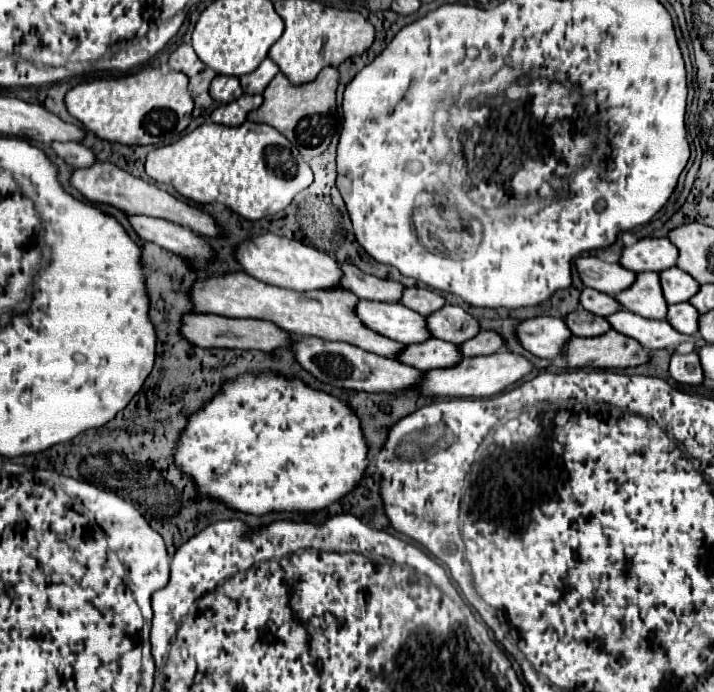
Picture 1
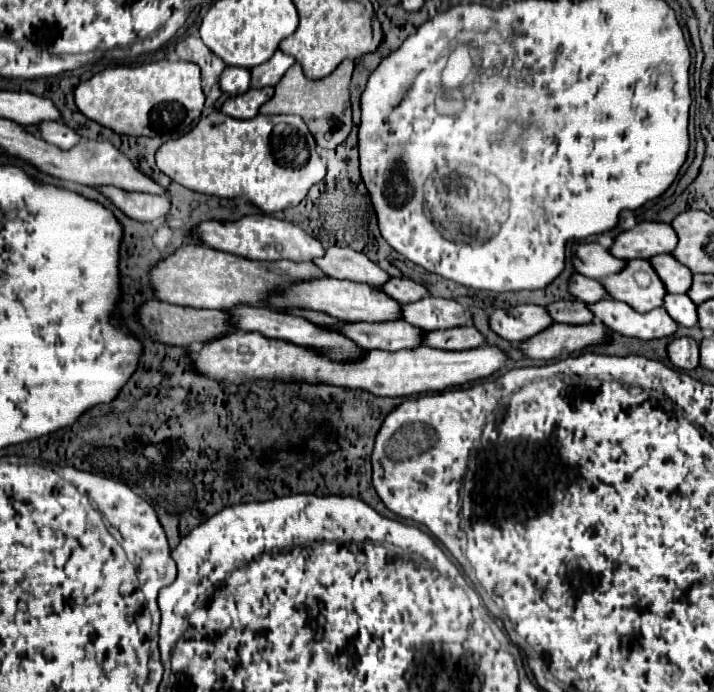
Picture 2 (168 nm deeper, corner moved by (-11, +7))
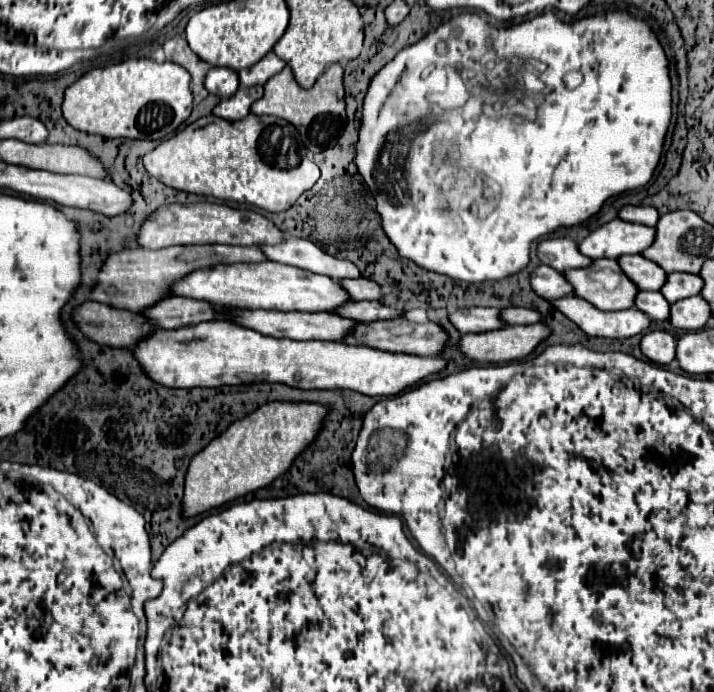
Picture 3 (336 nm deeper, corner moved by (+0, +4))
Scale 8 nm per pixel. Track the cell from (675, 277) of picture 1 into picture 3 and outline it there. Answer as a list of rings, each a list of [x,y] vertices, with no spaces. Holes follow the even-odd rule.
[[[625,255],[619,257],[617,263],[641,291],[659,291],[665,283],[665,271],[641,255]]]

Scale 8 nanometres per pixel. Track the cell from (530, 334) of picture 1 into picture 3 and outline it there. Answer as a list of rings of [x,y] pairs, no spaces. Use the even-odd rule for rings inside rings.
[[[491,307],[457,309],[449,313],[449,321],[459,333],[485,333],[505,325],[499,317],[499,309],[491,309]]]

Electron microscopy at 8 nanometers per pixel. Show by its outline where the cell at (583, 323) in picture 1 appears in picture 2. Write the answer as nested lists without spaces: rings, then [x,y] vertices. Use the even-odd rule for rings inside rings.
[[[560,300],[548,306],[548,312],[556,322],[564,324],[590,324],[594,320],[594,314],[582,300]]]

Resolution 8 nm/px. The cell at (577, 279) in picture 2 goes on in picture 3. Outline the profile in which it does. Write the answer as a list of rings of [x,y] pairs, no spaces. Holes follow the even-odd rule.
[[[539,265],[529,275],[529,283],[531,283],[531,289],[543,299],[565,297],[565,295],[571,295],[571,291],[573,291],[569,281],[565,281],[565,277],[561,273],[547,265]]]

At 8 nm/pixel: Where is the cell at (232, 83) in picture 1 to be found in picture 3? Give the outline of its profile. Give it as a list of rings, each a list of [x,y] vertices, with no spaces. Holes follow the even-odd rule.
[[[211,67],[205,77],[205,87],[217,97],[231,97],[239,87],[237,71],[225,67]]]

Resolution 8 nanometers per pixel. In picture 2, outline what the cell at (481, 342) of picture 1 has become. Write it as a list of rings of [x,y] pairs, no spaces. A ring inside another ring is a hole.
[[[476,326],[452,328],[452,330],[436,330],[428,332],[428,346],[442,350],[470,350],[486,344],[484,336],[476,330]]]

